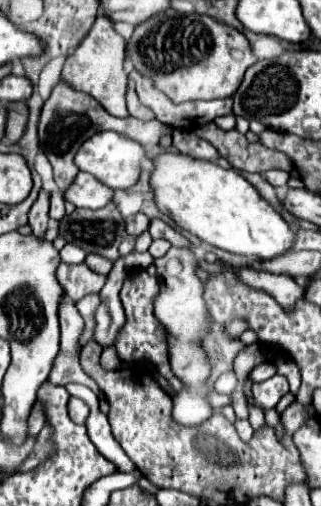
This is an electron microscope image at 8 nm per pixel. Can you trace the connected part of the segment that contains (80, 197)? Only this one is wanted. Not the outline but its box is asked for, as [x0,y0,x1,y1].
[63,172,115,210]

